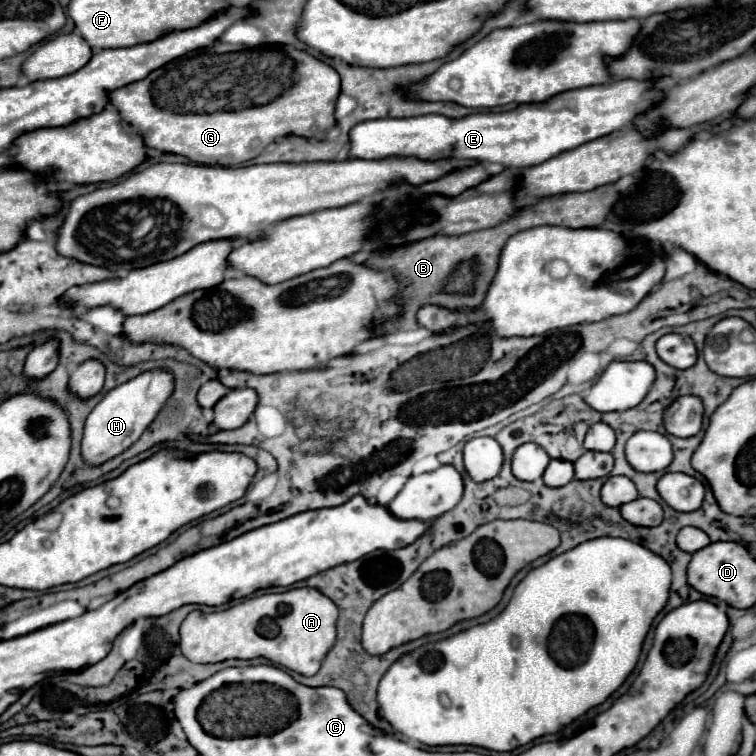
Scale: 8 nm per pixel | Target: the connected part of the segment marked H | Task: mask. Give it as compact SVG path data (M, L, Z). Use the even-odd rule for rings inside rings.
M166 369L144 371L138 377L110 389L104 399L92 409L86 419L84 439L82 439L82 457L90 465L100 465L124 449L128 449L144 429L154 421L158 411L164 407L168 397L174 393L174 375Z

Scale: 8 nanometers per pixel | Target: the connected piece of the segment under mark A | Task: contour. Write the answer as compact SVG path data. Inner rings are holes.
M300 587L300 589L290 589L286 593L266 593L260 597L252 597L246 599L226 611L218 611L218 613L200 613L200 611L192 611L180 625L180 649L184 653L186 659L190 659L192 663L218 663L224 659L254 659L254 657L266 657L276 665L282 665L286 669L292 669L300 675L316 675L322 659L326 657L326 653L332 649L334 641L336 641L336 619L338 619L338 607L326 597L322 595L318 589L312 587ZM280 603L290 605L290 613L284 617L276 615L276 607ZM264 617L274 619L274 623L262 623Z

